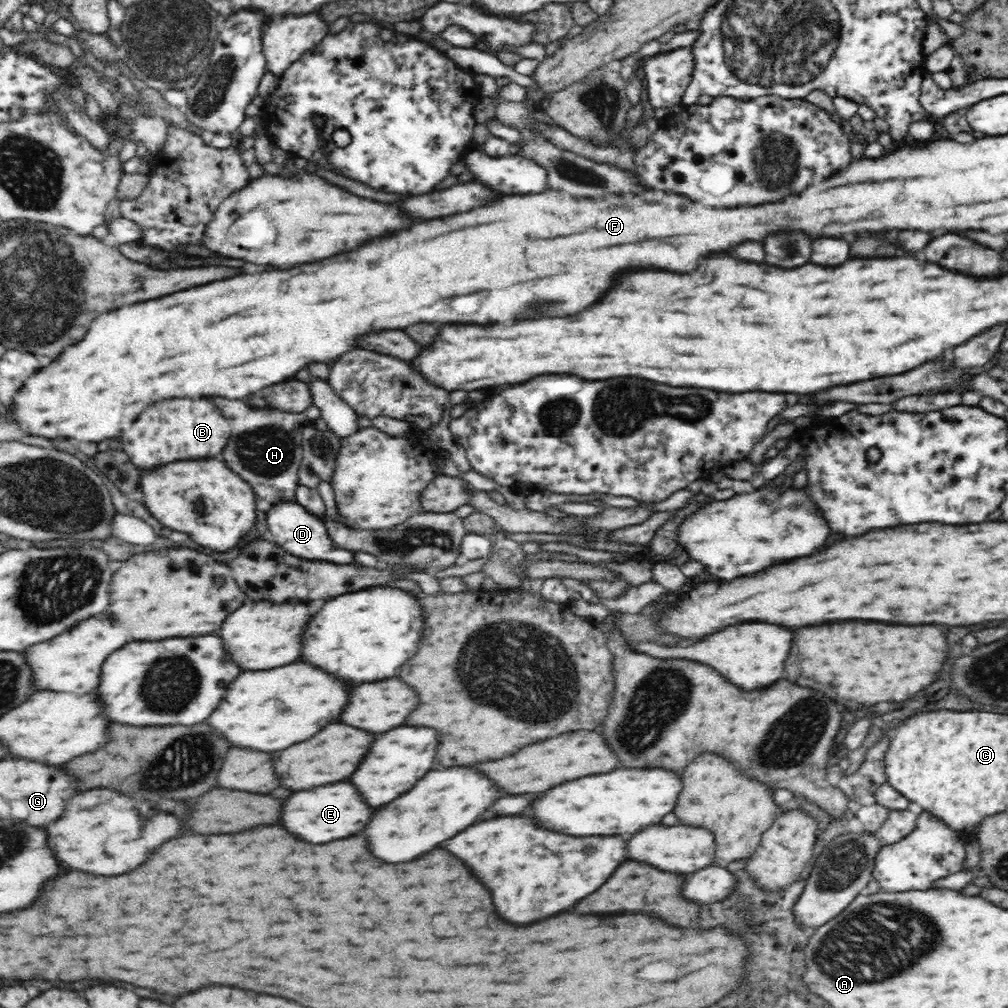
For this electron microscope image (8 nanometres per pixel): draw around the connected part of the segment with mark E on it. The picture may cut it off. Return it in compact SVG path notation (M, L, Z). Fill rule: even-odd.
M336 782L336 784L328 784L328 786L318 786L312 790L294 792L290 798L284 800L280 824L290 834L294 834L306 842L324 844L324 842L332 842L336 838L348 838L348 834L358 834L360 826L364 826L364 822L368 822L368 810L370 810L370 806L366 802L360 802L360 794L356 794L356 790L352 790L352 784Z

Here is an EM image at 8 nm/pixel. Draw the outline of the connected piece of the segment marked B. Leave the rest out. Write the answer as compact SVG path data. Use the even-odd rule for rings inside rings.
M176 398L172 402L156 402L146 410L122 436L122 448L132 464L152 470L176 460L198 460L220 454L230 438L230 424L210 400ZM148 414L164 414L162 418L148 418Z

